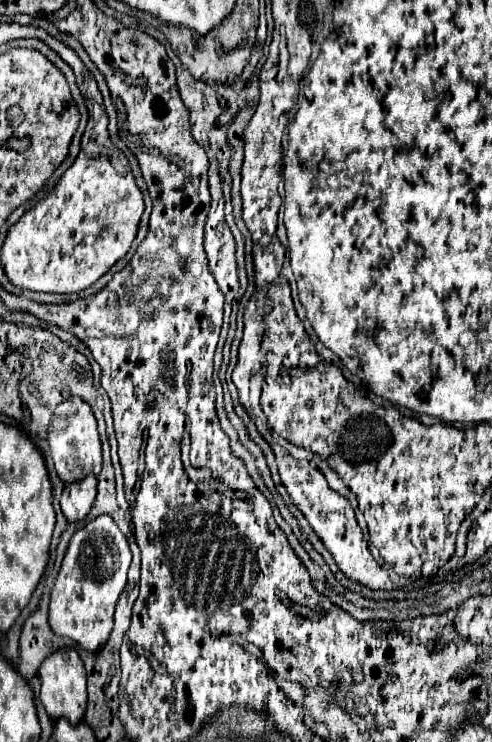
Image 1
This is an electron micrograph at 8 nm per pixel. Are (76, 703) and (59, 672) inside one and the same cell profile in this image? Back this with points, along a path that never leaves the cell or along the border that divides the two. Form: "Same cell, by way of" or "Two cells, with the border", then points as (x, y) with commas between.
Same cell, by way of (63, 689)

